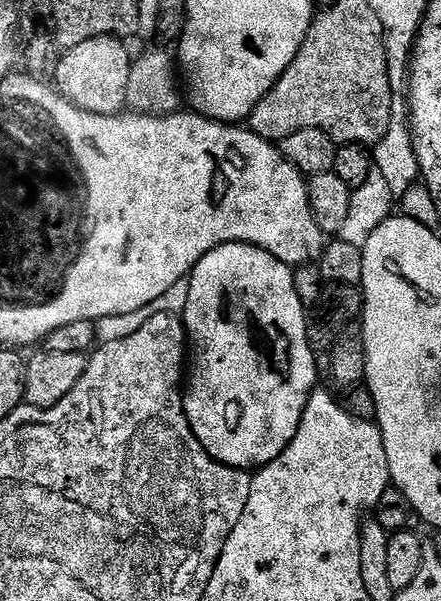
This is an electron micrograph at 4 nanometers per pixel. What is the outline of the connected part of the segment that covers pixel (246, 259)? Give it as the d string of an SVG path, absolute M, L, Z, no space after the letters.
M228 242L203 256L199 264L195 264L189 275L190 291L187 306L183 313L187 342L191 350L191 361L187 366L187 381L183 386L183 401L185 415L203 448L217 462L225 466L234 466L237 470L252 471L254 468L265 466L275 460L291 444L299 424L303 420L303 412L307 408L309 398L313 395L317 382L318 355L310 348L307 340L307 307L299 300L299 292L295 292L293 270L285 262L280 262L271 252L258 246L251 246L248 242Z

